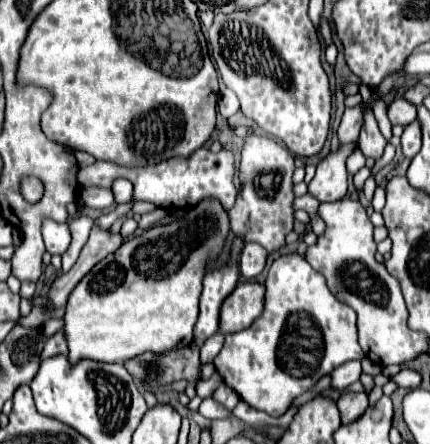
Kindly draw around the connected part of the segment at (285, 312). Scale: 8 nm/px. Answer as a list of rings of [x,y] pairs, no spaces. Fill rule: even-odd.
[[[299,254],[279,256],[269,268],[265,288],[267,306],[263,314],[249,328],[225,334],[225,344],[213,364],[221,374],[223,382],[231,386],[241,400],[245,400],[255,410],[279,418],[293,406],[293,400],[303,392],[309,392],[319,382],[319,378],[331,374],[335,368],[349,360],[363,360],[365,354],[357,342],[355,310],[335,300],[325,284],[323,274],[313,270],[311,264]]]

